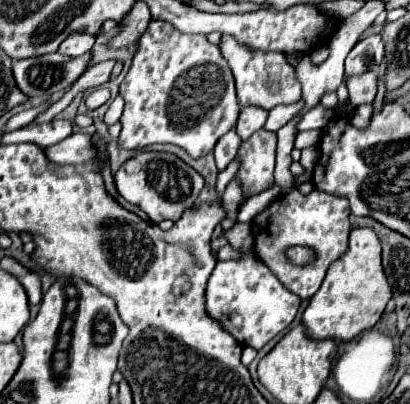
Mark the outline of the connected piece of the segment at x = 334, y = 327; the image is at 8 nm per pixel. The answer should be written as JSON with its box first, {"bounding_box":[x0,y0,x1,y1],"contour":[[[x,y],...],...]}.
{"bounding_box":[302,229,392,343],"contour":[[[352,229],[346,255],[328,269],[322,287],[310,299],[302,315],[302,325],[312,339],[334,339],[336,343],[344,343],[362,331],[372,329],[390,297],[392,291],[382,269],[380,241],[376,233],[372,229]]]}

